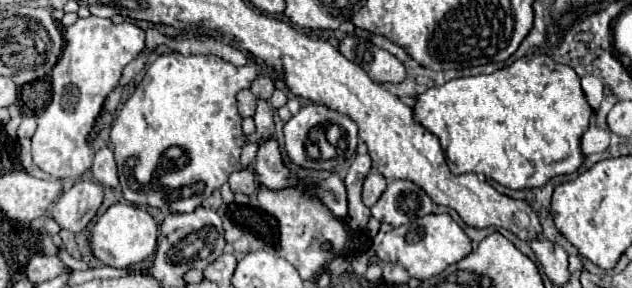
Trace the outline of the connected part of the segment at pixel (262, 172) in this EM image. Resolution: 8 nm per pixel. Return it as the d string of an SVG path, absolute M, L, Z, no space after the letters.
M265 140L265 142L257 142L257 156L253 162L253 172L255 172L255 180L261 186L267 186L271 190L279 190L285 186L295 184L297 180L289 174L289 170L285 168L285 164L281 162L281 154L277 148L277 140Z

